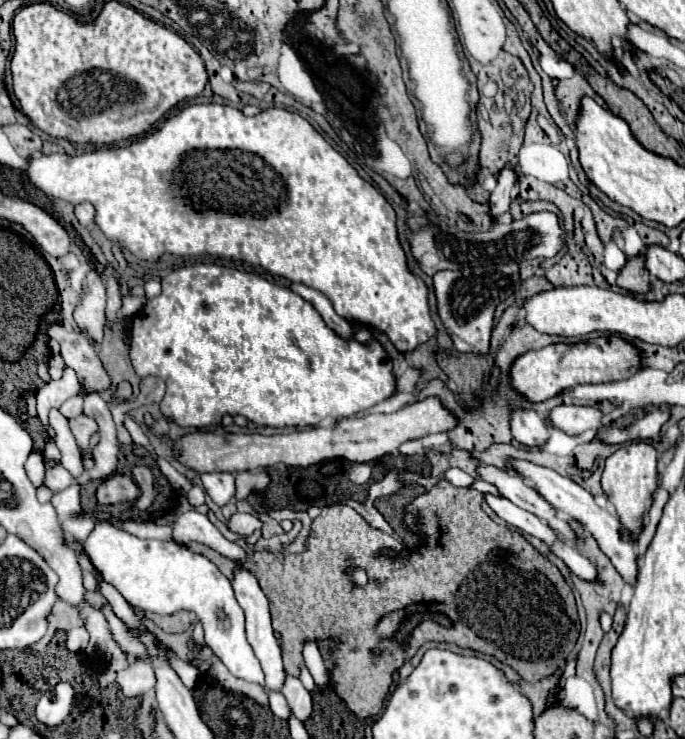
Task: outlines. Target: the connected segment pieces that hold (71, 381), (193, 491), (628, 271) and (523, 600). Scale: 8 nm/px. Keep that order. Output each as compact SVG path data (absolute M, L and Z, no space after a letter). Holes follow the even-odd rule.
M72 369L64 371L64 377L60 381L48 381L46 387L42 387L40 391L36 392L36 409L38 418L46 430L48 423L48 409L50 407L60 407L68 397L76 395L78 389L78 379L76 373Z
M193 485L187 493L186 498L192 506L200 506L205 503L204 489L197 485Z
M642 255L628 259L626 267L618 275L618 285L634 295L646 295L650 291L650 279Z
M440 481L436 487L432 487L406 507L402 522L409 532L420 535L421 543L405 557L392 559L382 554L384 548L396 552L403 550L403 546L393 537L368 525L364 517L348 505L324 507L320 515L312 521L310 537L306 539L306 551L282 557L276 553L268 553L268 557L260 557L260 561L256 561L258 571L254 575L260 579L260 587L270 601L274 631L280 633L284 667L288 675L298 677L304 663L302 647L306 641L332 639L332 689L342 697L342 701L346 701L348 709L356 717L366 719L380 715L392 685L390 675L400 669L400 665L404 663L402 659L412 657L416 649L420 649L428 641L452 643L462 649L490 655L510 665L524 681L530 683L550 677L558 667L566 663L566 657L572 653L580 635L574 593L564 581L558 567L550 563L536 547L532 547L522 533L494 523L482 511L482 493L478 493L476 489L462 489ZM352 559L366 567L370 575L366 587L352 589L348 575L344 573L344 569L352 565ZM424 607L446 613L454 621L452 629L416 629L410 637L410 647L400 647L394 641L394 633L402 617L410 611L418 611ZM462 621L474 621L476 631Z

